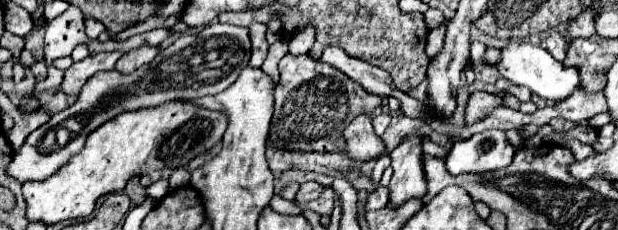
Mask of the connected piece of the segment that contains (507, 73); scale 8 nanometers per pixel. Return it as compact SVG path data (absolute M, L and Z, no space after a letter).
M511 42L509 46L505 46L503 56L497 62L497 68L503 74L503 78L511 80L513 84L529 88L533 94L539 94L545 100L561 102L561 100L569 98L573 92L581 90L579 68L575 68L575 66L565 68L563 62L555 60L545 48L529 44L529 42Z

